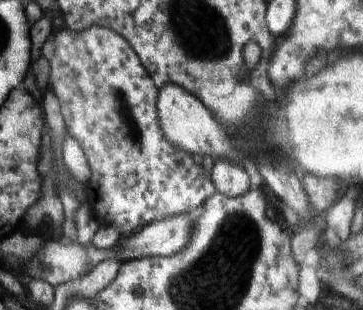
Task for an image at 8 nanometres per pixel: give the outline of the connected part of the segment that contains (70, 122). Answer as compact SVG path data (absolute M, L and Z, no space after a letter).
M93 25L79 32L65 28L54 33L53 37L56 50L49 60L49 89L60 101L66 130L85 150L91 171L85 183L86 200L100 223L115 225L122 230L122 237L128 237L164 217L191 214L216 195L211 184L212 174L201 164L195 166L191 155L175 148L165 136L156 107L159 88L151 80L138 54L119 33Z

